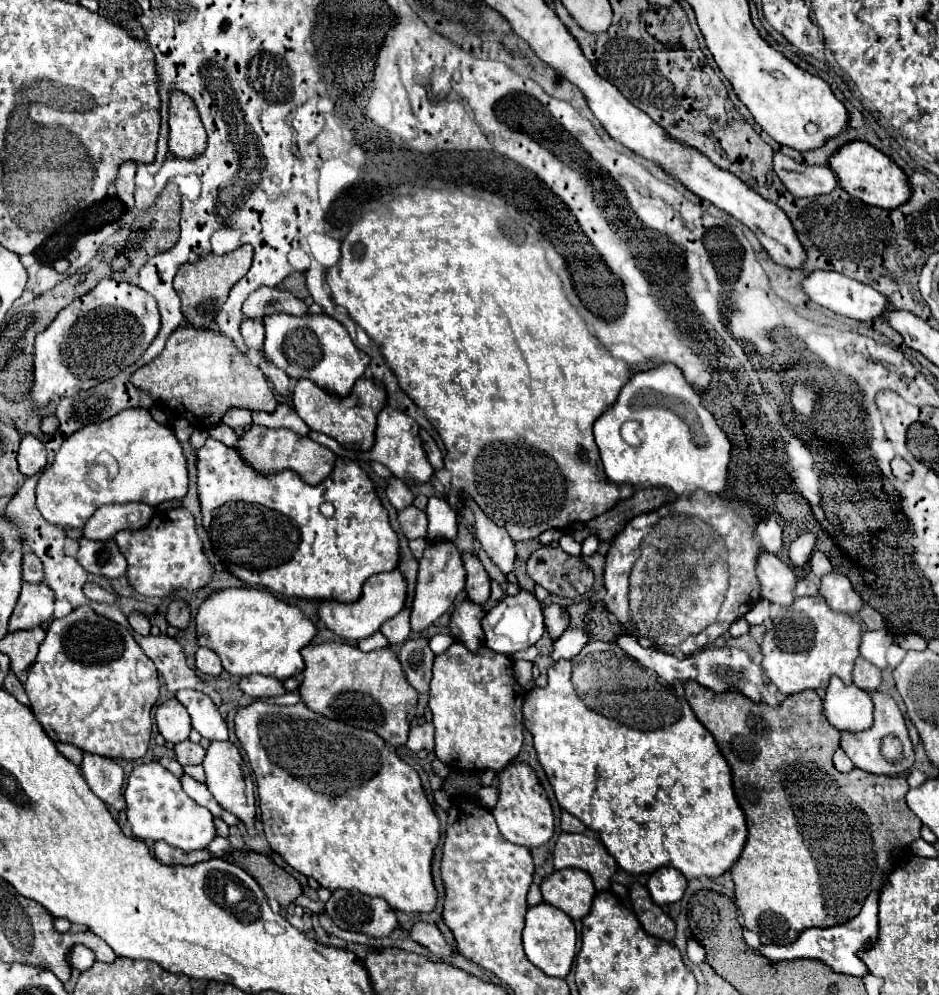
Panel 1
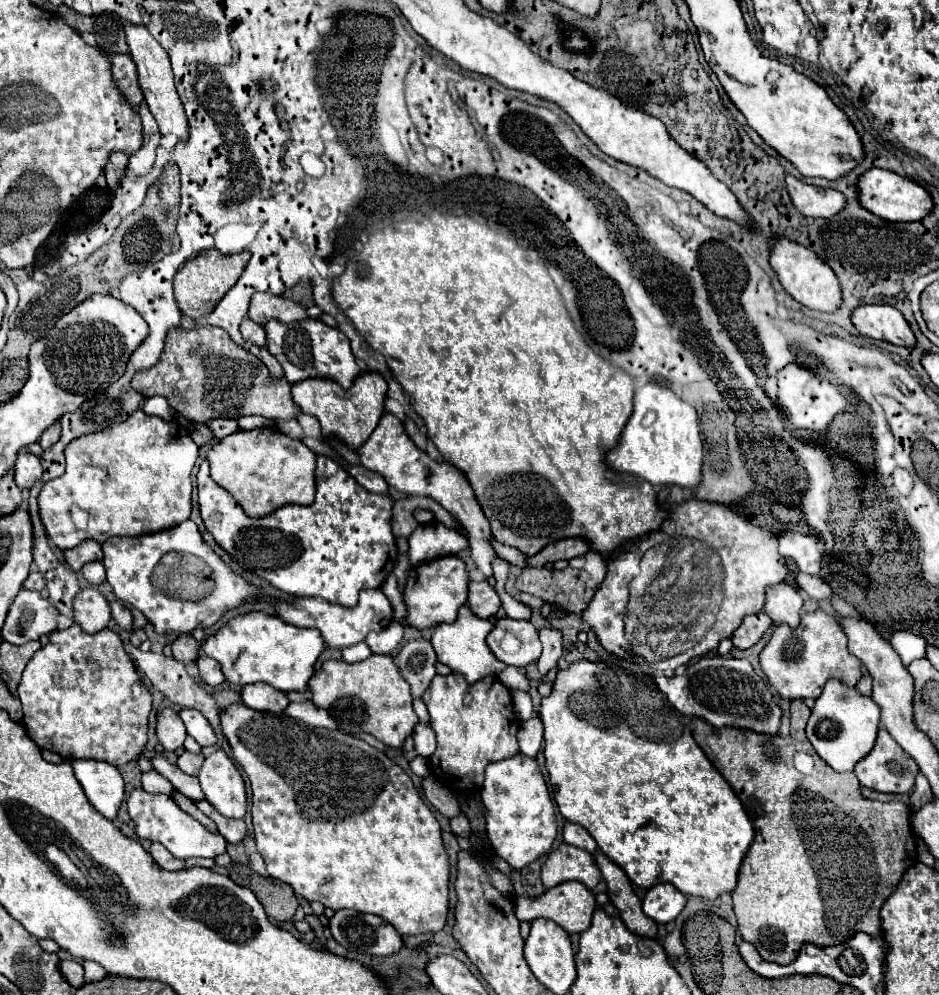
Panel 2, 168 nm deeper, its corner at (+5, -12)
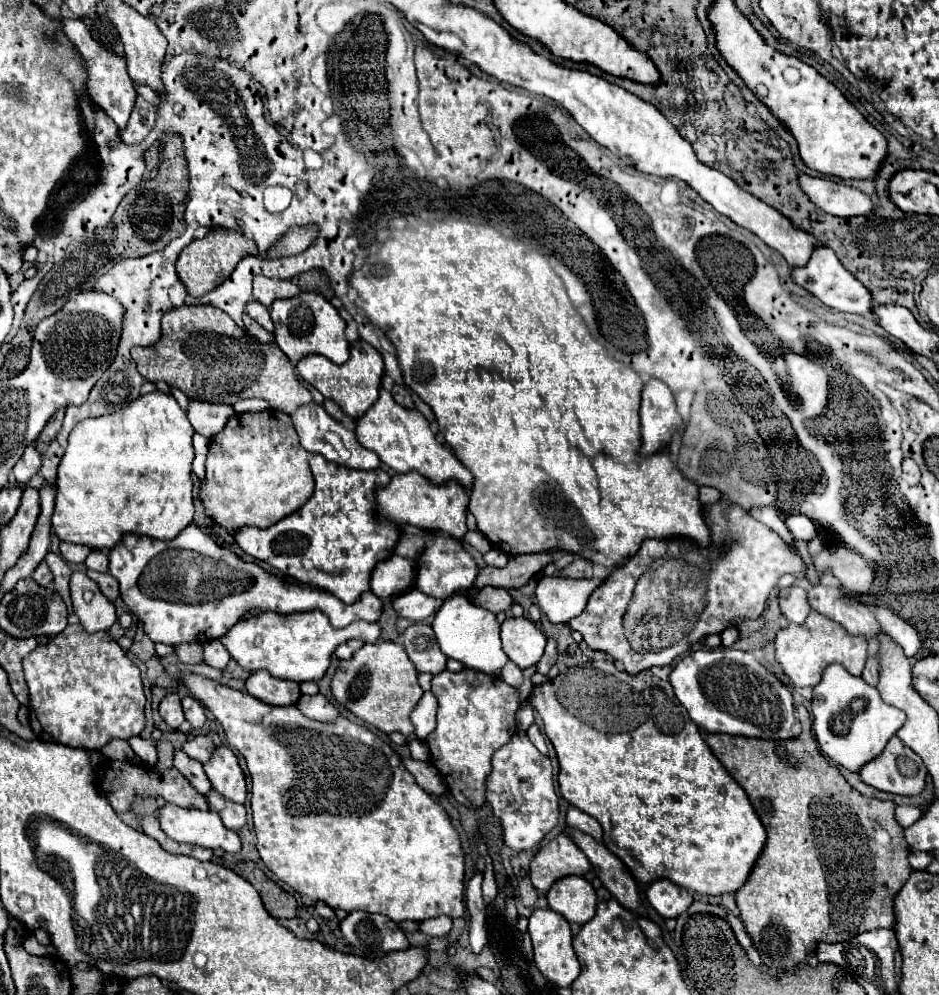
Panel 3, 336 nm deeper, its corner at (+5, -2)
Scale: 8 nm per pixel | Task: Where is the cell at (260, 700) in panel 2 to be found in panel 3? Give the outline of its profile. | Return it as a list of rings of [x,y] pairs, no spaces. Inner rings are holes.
[[[267,670],[253,672],[247,678],[245,688],[251,696],[255,696],[257,700],[263,700],[265,704],[271,704],[271,706],[291,706],[301,696],[297,682],[273,678]]]

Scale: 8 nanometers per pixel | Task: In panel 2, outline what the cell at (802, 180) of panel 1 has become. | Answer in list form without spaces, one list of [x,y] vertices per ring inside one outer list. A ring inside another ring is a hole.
[[[787,176],[787,190],[795,208],[801,214],[809,214],[815,218],[833,218],[847,206],[847,200],[841,192],[809,186],[795,176]]]

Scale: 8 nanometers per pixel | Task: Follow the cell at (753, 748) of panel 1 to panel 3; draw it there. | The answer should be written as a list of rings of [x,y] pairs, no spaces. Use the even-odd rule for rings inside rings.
[[[797,706],[797,714],[799,714],[799,722],[801,722],[801,734],[797,738],[791,740],[761,740],[761,738],[745,738],[745,736],[725,736],[725,734],[705,734],[705,742],[709,744],[711,752],[717,756],[717,760],[725,766],[725,770],[739,782],[739,786],[747,792],[759,820],[763,822],[765,830],[767,830],[767,842],[765,848],[761,852],[761,856],[757,858],[747,882],[735,892],[735,900],[737,906],[741,910],[741,920],[747,928],[747,934],[753,940],[753,946],[757,948],[761,960],[765,966],[773,966],[773,968],[795,968],[799,964],[805,962],[805,958],[809,954],[815,952],[817,942],[843,942],[853,938],[859,932],[865,930],[879,930],[879,928],[893,928],[895,916],[893,916],[893,896],[901,890],[901,886],[907,882],[909,874],[913,872],[913,868],[909,866],[909,846],[903,838],[903,826],[895,820],[895,804],[893,802],[883,802],[883,800],[875,800],[875,798],[867,798],[861,792],[857,792],[855,788],[849,786],[849,782],[843,778],[843,774],[839,772],[839,768],[835,768],[817,748],[817,742],[813,738],[811,732],[811,716],[809,710],[805,706]],[[815,808],[821,808],[823,812],[817,814]],[[817,824],[821,824],[821,828],[817,828]]]

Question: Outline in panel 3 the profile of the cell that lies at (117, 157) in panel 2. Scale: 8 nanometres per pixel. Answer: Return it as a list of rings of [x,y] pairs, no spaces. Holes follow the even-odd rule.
[[[95,114],[95,142],[97,146],[111,146],[113,140],[117,140],[117,126],[115,122],[105,114]]]

